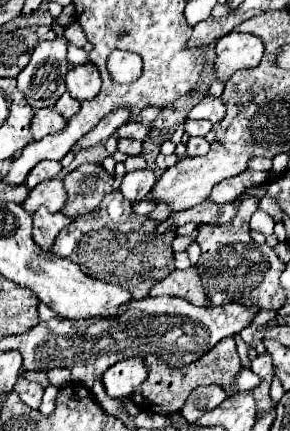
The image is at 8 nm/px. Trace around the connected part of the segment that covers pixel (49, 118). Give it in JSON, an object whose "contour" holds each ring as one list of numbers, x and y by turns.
{"contour":[[39,109,39,111,33,115,33,123,31,123,33,139,39,141,39,139,43,139,45,135,63,129,65,123,67,123,67,121,65,121,55,109]]}

